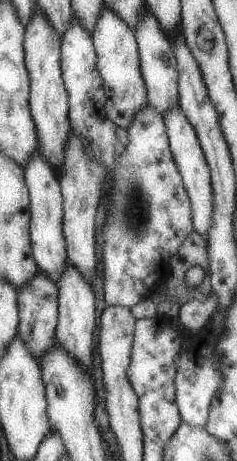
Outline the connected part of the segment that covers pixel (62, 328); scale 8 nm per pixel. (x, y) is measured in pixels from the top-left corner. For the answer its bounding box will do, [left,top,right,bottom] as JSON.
[54,265,95,373]

